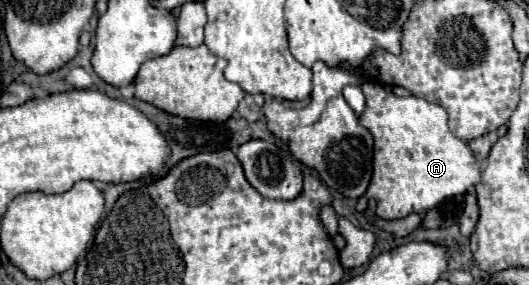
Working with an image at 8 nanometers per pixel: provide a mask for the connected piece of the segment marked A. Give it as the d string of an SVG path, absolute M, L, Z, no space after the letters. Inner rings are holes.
M362 82L366 94L366 110L360 116L360 124L368 128L374 136L374 174L366 196L378 202L376 214L380 218L404 218L412 212L426 212L438 206L442 200L468 192L480 182L480 168L472 156L466 142L458 140L448 128L448 112L438 104L430 104L424 98L408 96L400 98L396 94L384 92L376 82Z

